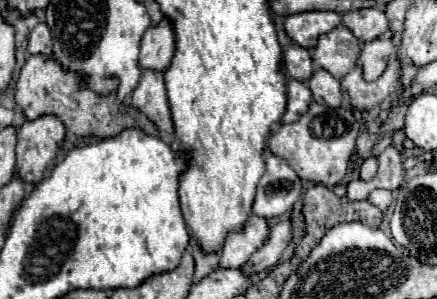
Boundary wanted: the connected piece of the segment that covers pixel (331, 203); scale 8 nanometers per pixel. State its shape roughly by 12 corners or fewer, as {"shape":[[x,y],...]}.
{"shape":[[314,184],[304,194],[306,234],[290,262],[276,266],[284,278],[320,238],[340,222],[382,224],[368,200],[350,202]]}

